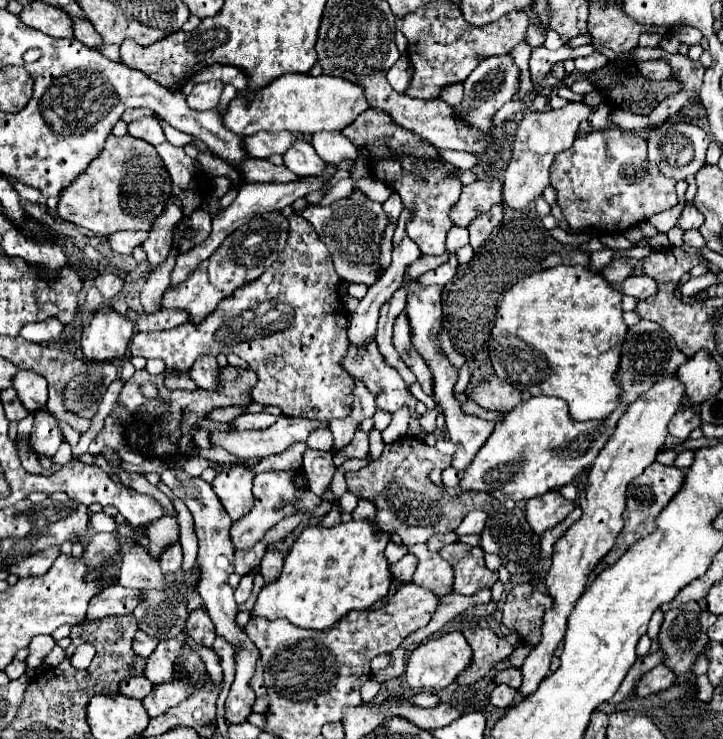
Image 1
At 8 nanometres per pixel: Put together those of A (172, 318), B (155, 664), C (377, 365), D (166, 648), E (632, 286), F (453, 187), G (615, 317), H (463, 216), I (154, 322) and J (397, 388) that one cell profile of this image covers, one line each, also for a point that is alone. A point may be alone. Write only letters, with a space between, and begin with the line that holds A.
A I
B D
C J
E
F
G
H

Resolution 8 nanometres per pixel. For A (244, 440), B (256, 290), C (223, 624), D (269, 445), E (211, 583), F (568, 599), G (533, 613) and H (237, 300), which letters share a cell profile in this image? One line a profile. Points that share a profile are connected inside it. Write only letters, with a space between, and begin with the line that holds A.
A D
B H
C E
F
G

